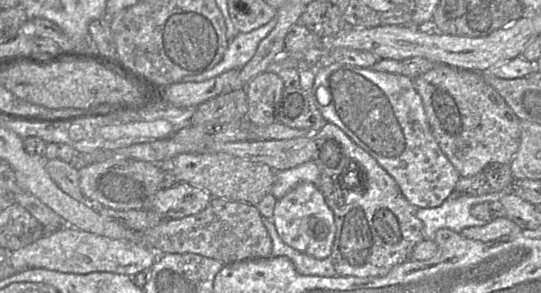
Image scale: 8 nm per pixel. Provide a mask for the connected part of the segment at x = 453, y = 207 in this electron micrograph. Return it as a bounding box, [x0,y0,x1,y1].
[417,192,505,239]

